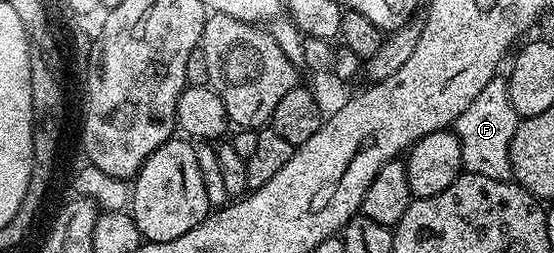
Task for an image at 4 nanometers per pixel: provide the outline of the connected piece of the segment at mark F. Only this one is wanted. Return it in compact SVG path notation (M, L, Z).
M497 75L485 85L484 90L469 103L469 107L455 120L453 131L462 147L464 170L471 174L488 176L489 179L507 181L511 176L511 143L520 117L509 97L508 83Z

